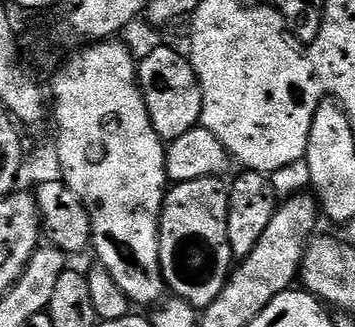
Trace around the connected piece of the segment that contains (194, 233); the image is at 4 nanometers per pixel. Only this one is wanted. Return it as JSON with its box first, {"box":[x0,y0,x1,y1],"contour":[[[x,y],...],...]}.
{"box":[159,178,233,308],"contour":[[[202,178],[172,185],[159,216],[159,263],[166,289],[196,308],[213,304],[233,271],[227,231],[228,195],[221,183],[219,178]]]}

